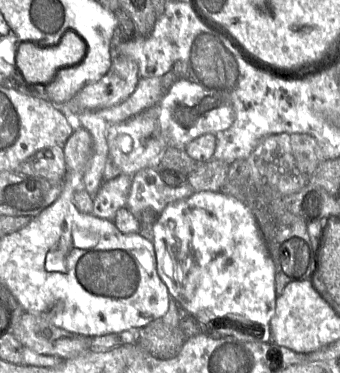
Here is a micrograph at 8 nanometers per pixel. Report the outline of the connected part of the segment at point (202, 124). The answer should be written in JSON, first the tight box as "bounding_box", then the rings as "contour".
{"bounding_box":[107,80,235,176],"contour":[[[178,80],[167,91],[158,105],[134,117],[107,128],[109,157],[120,174],[134,176],[145,168],[155,168],[168,146],[184,150],[188,143],[204,134],[216,134],[228,129],[235,120],[232,105],[203,86]]]}

